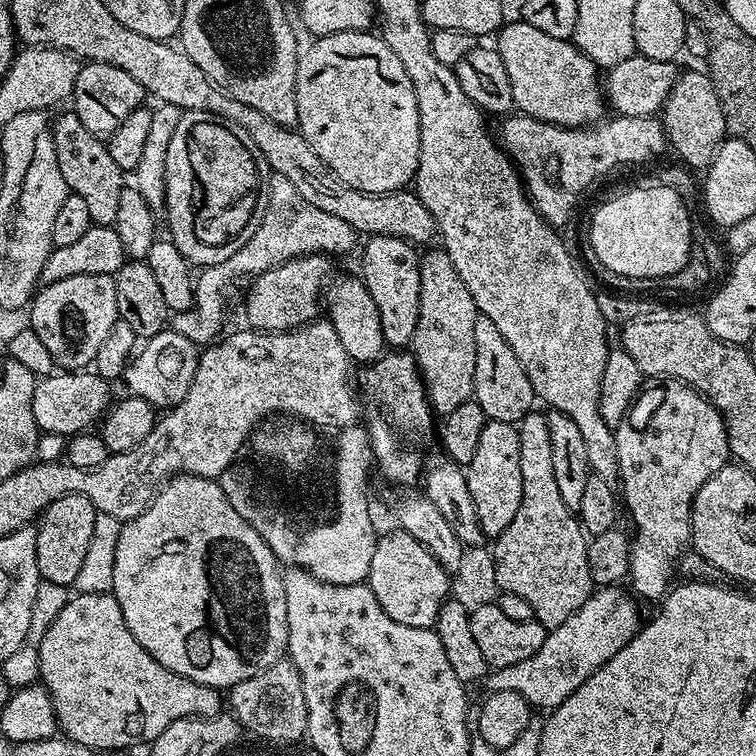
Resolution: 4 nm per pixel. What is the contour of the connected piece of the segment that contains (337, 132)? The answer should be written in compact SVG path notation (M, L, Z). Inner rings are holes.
M371 31L330 34L311 43L301 51L296 71L296 124L300 135L310 142L310 150L322 158L329 172L346 186L374 194L407 189L415 181L420 165L418 102L410 74L406 74L394 50L386 46L383 36Z

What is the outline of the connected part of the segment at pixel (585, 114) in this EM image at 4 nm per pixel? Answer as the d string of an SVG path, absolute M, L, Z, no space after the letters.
M505 23L498 33L498 51L510 78L513 105L525 116L563 128L597 123L606 112L606 97L597 64L572 40L550 38L550 34L534 30L534 26L515 23Z

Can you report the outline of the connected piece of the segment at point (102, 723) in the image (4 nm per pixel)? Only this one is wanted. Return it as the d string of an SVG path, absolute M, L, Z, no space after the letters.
M81 592L68 599L58 618L54 618L50 630L46 630L38 651L39 679L52 699L59 731L67 739L87 748L128 748L143 740L156 740L158 734L162 734L162 730L170 726L170 722L178 722L187 716L215 718L221 715L221 693L210 686L174 674L166 670L166 666L150 658L150 654L146 654L142 646L138 646L138 638L130 634L116 597L107 592Z

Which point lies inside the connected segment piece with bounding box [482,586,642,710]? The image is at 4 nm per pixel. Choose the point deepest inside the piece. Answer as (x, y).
(609, 619)

